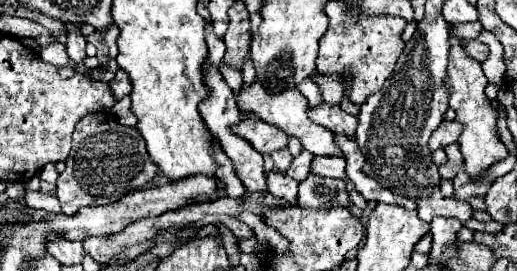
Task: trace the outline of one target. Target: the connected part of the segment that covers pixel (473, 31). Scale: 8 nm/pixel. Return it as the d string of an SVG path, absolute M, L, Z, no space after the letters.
M479 21L466 24L450 25L450 33L462 39L477 39L482 30L483 26Z

